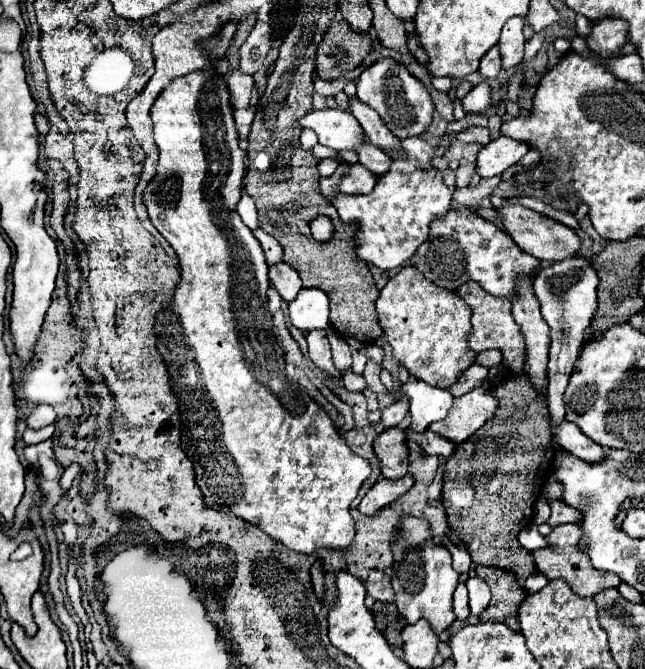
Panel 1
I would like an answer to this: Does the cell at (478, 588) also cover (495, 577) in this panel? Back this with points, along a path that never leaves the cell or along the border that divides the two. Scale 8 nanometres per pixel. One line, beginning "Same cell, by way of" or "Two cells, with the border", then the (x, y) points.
Two cells, with the border (477, 576), (480, 577), (480, 579), (484, 579), (484, 581), (488, 583), (491, 589), (490, 604), (488, 605), (488, 608), (479, 617)

